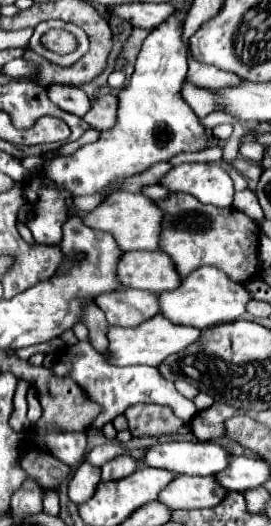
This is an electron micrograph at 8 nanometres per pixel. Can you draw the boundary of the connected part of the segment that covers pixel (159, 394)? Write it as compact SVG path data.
M77 341L75 345L65 347L59 355L57 361L69 361L71 363L71 373L69 377L81 385L91 401L95 401L101 407L101 415L97 415L89 429L101 431L105 423L111 423L117 415L123 415L127 407L137 405L137 403L157 403L157 405L169 405L175 409L175 413L183 419L189 421L197 413L195 405L187 401L181 393L177 393L175 385L167 379L161 377L161 373L155 367L147 365L135 365L135 367L115 367L111 365L105 355L95 351L89 341Z

